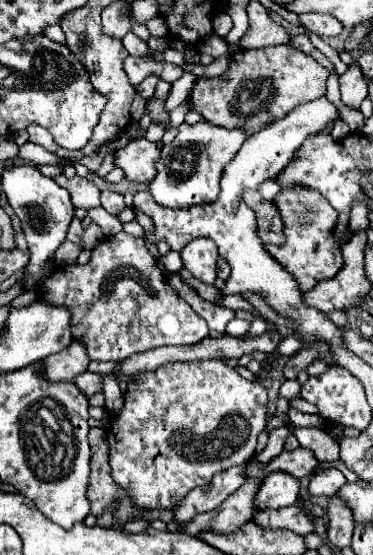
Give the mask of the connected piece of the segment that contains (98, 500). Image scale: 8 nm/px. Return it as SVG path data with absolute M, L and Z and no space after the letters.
M90 428L88 442L90 442L92 458L90 458L90 482L88 482L86 496L90 500L92 514L100 516L106 506L110 506L112 502L120 502L120 496L126 494L110 476L108 444L104 436L104 428Z

